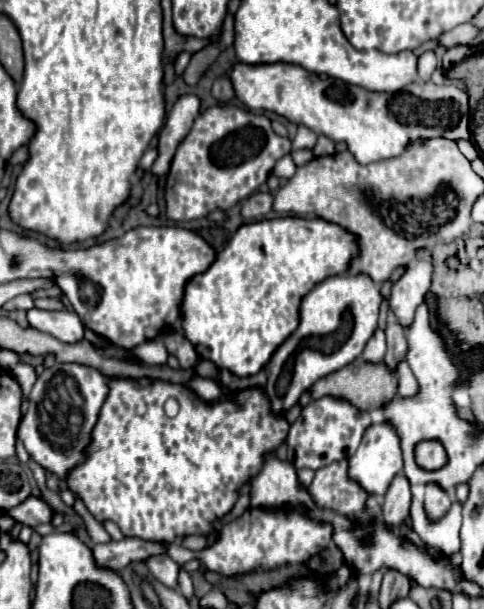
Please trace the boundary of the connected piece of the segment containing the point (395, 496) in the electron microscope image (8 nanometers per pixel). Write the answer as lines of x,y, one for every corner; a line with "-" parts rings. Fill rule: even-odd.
398,474
394,478
394,482
390,484
386,496
384,496
384,504
382,504
382,522
390,528
390,530
400,530
408,518
408,510
410,510
410,484
406,482
406,478
402,474

